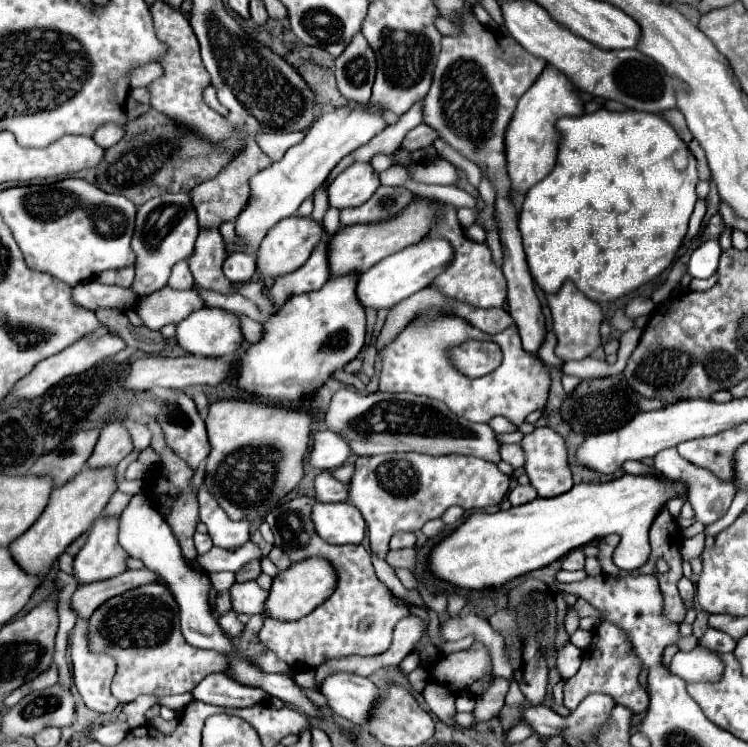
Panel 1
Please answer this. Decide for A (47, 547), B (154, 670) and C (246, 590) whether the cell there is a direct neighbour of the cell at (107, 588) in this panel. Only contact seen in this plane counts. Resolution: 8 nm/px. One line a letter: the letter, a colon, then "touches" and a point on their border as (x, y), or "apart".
A: apart
B: touches (121, 594)
C: apart

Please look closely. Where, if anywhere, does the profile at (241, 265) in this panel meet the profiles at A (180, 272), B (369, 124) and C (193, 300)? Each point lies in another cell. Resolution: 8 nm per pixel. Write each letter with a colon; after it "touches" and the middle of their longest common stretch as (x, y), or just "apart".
A: apart
B: touches (242, 252)
C: apart

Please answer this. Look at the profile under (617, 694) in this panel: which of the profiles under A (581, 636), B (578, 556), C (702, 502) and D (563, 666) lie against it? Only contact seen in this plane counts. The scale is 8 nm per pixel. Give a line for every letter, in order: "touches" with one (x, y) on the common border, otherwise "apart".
A: touches (591, 642)
B: apart
C: apart
D: touches (578, 668)

